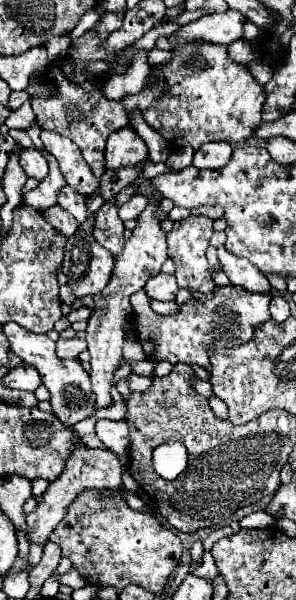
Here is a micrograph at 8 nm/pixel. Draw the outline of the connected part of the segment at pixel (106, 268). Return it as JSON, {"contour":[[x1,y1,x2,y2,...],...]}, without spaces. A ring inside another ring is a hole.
{"contour":[[77,231,65,243,63,269,67,283,73,287,77,297,99,293,113,271,113,255,107,249,101,249,93,235]]}

